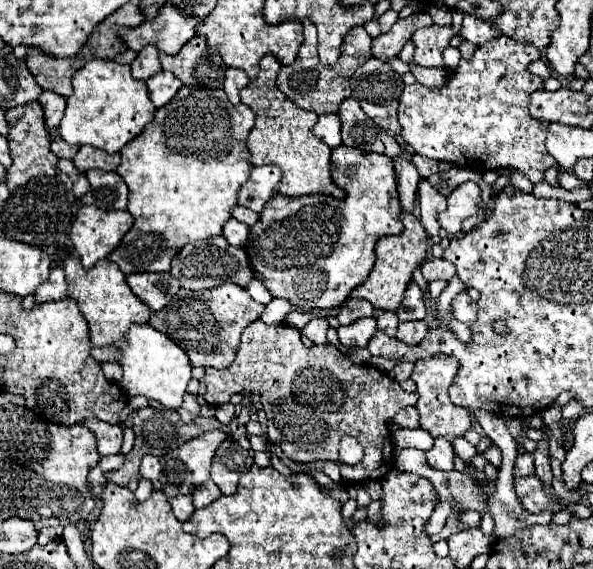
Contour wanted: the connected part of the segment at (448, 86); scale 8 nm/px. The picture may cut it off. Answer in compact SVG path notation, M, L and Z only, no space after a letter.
M494 38L482 44L472 60L460 60L460 66L448 74L446 84L440 90L430 90L420 82L406 86L400 98L398 120L402 124L402 138L410 144L418 154L430 160L446 160L456 164L458 168L468 168L474 172L488 170L504 170L514 168L528 176L532 184L544 182L546 168L558 168L558 162L550 158L544 148L544 134L548 122L536 120L530 116L530 94L542 88L542 78L528 72L528 64L540 60L538 48L530 44L518 44L512 38Z

